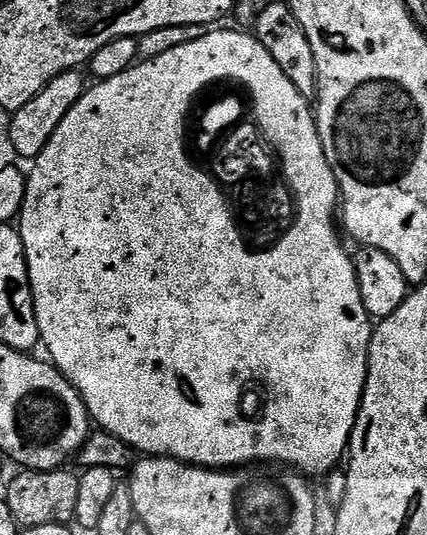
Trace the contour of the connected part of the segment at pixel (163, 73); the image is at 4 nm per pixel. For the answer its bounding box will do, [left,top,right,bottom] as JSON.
[18,29,373,478]

